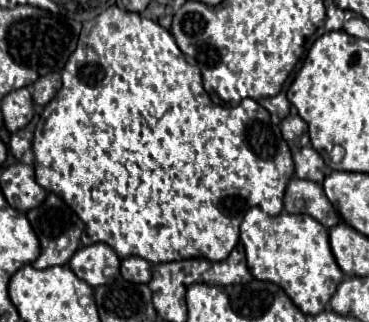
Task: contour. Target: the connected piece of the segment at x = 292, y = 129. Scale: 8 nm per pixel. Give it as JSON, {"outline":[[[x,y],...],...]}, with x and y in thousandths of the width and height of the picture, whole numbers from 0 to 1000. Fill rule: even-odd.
{"outline":[[[778,360],[762,379],[762,416],[783,460],[821,460],[837,447],[837,416],[832,416],[832,385],[810,360]]]}

